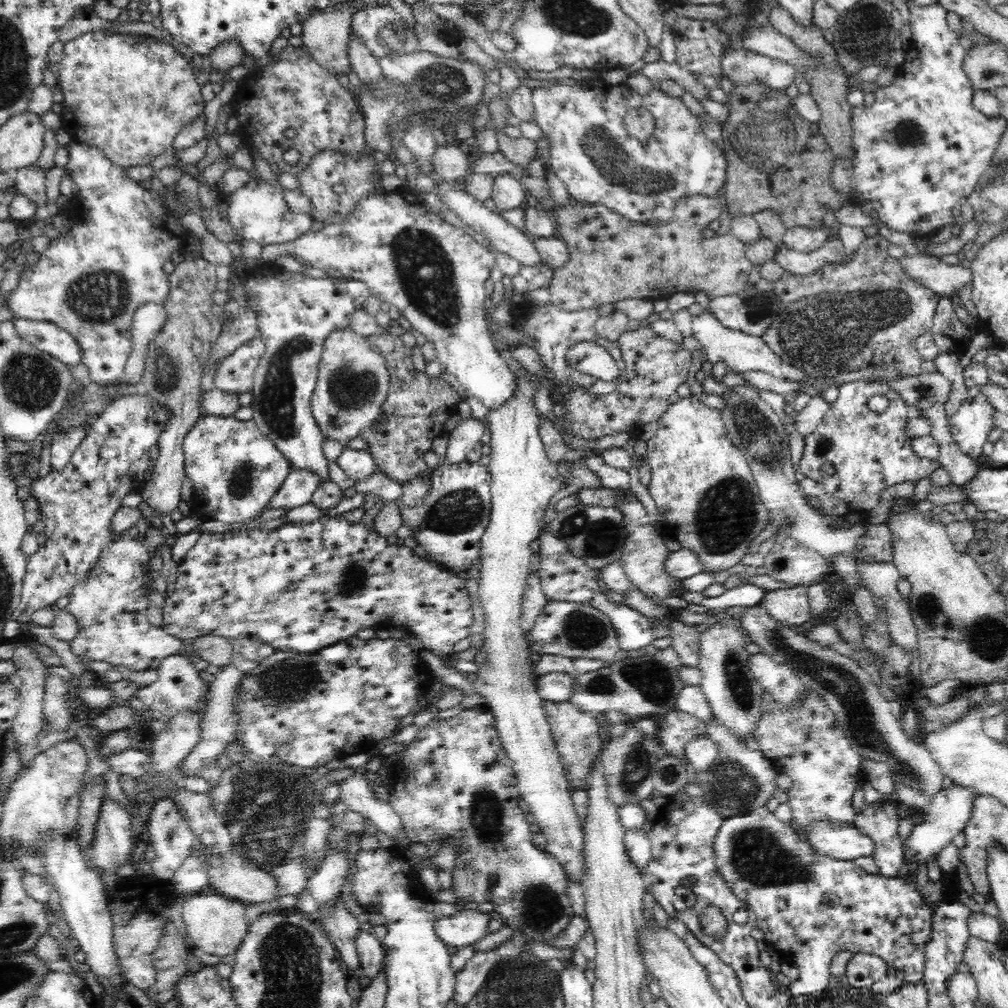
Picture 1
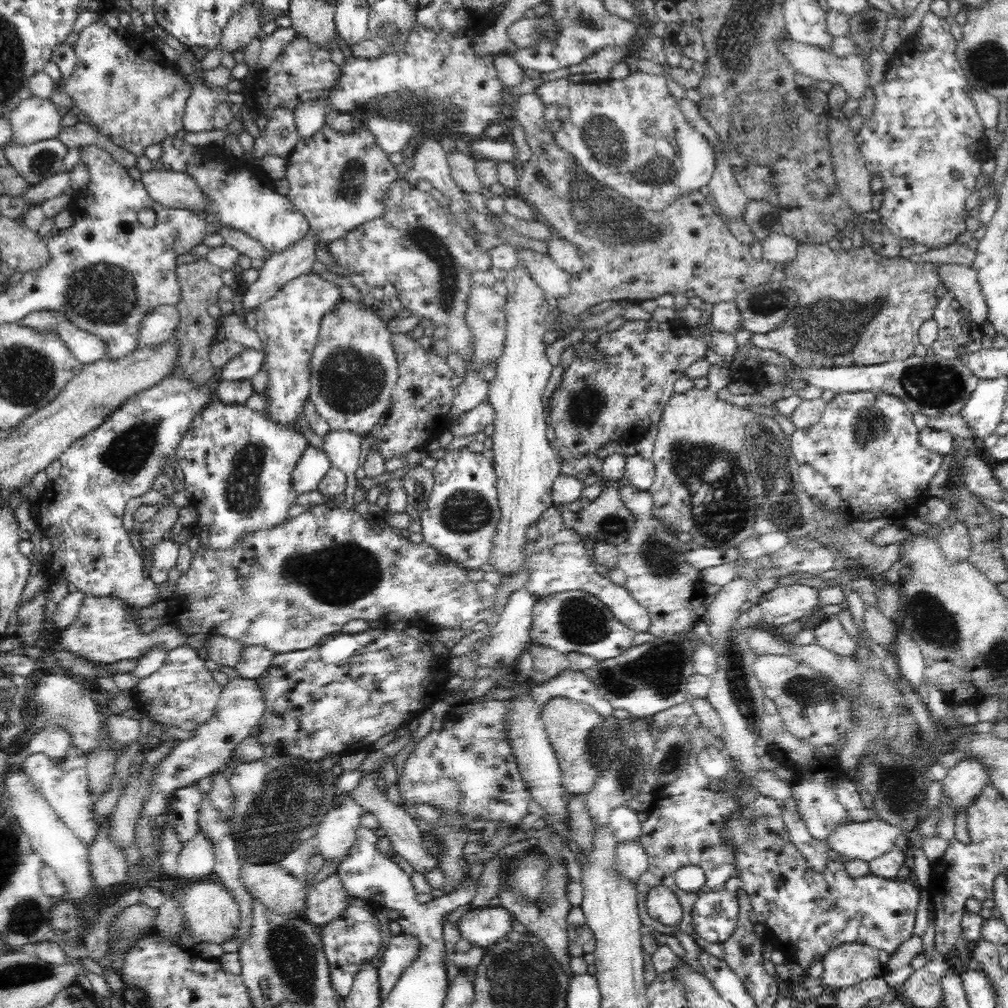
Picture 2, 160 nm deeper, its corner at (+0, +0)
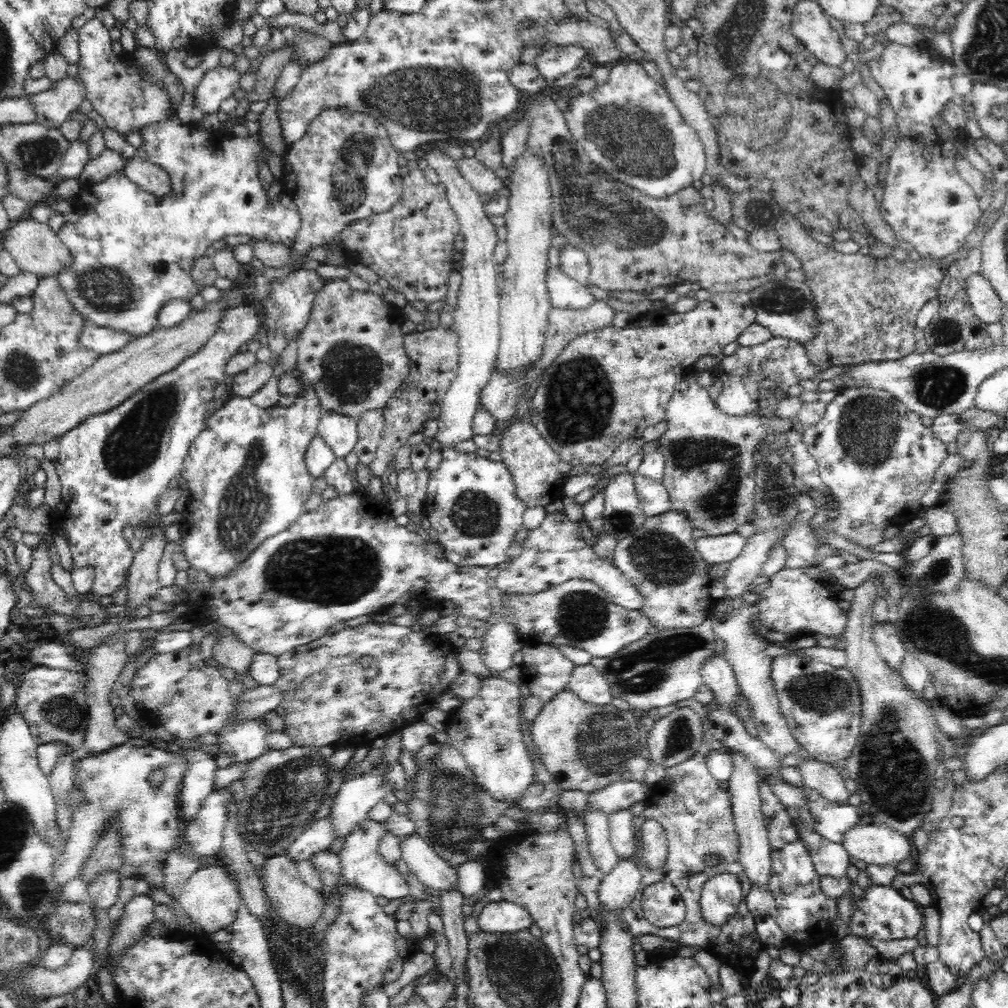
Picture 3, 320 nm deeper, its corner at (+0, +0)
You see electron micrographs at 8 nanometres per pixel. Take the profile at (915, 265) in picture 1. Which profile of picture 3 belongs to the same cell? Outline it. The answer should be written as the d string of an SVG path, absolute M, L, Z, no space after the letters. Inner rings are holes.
M970 274L966 278L966 293L968 300L978 316L987 325L994 324L1002 318L1002 303L994 292L994 287L978 274Z

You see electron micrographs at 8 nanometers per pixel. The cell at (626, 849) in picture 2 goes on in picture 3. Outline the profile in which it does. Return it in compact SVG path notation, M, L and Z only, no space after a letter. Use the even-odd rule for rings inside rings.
M631 858L619 860L618 864L601 878L597 891L598 900L610 908L626 908L635 897L641 883L640 862Z

